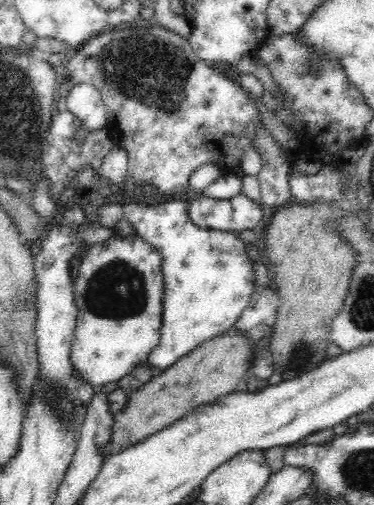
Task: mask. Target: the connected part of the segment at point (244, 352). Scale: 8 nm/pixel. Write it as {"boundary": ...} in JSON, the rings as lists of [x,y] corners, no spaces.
{"boundary":[[[230,329],[228,332],[213,338],[213,341],[203,343],[193,353],[179,359],[177,363],[166,368],[162,374],[153,376],[145,385],[141,385],[137,391],[127,395],[125,407],[113,417],[113,426],[109,431],[109,443],[105,447],[101,447],[101,451],[99,451],[103,462],[112,455],[117,455],[124,449],[141,443],[150,435],[170,427],[173,423],[177,423],[185,415],[193,413],[195,408],[215,403],[219,398],[239,390],[246,381],[247,369],[251,365],[250,360],[254,359],[254,353],[252,353],[250,339],[237,333],[239,333],[239,330]]]}

